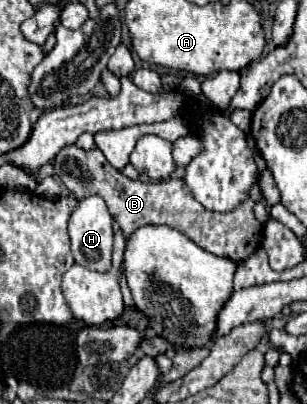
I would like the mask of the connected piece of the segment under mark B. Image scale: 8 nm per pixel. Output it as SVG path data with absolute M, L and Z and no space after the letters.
M75 144L59 150L59 154L53 158L53 168L75 198L99 194L107 202L109 212L117 218L125 238L129 238L131 232L135 232L145 224L165 224L191 238L199 248L215 256L229 258L233 262L241 262L247 256L251 256L263 238L263 226L253 216L251 198L247 198L247 202L241 202L231 212L211 212L195 200L195 196L191 194L191 190L187 190L187 184L183 180L179 178L167 178L159 182L129 180L103 158L103 152L99 148L83 150Z

